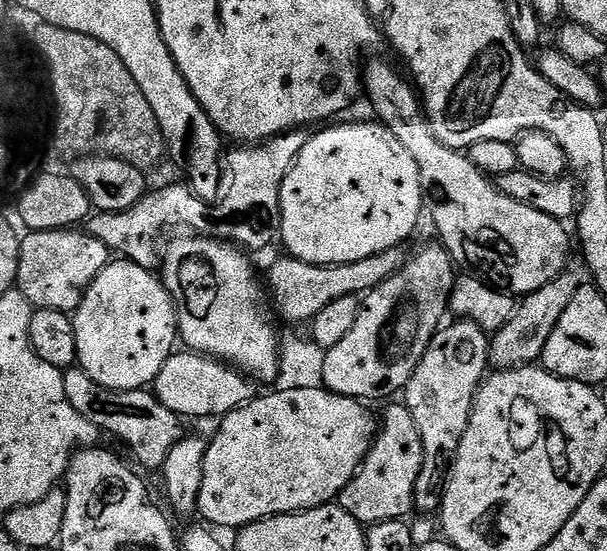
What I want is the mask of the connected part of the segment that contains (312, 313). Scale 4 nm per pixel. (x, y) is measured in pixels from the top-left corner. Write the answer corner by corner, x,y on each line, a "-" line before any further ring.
392,247
389,251
375,253
375,257
363,257
363,261
351,261
343,265
315,265
284,257
270,269
267,287
273,290
277,311
287,322
308,324
319,313
319,309
327,309
331,301
339,301
339,297
348,295
364,297
383,285
383,281
403,269
407,258
406,252
403,252
401,247

